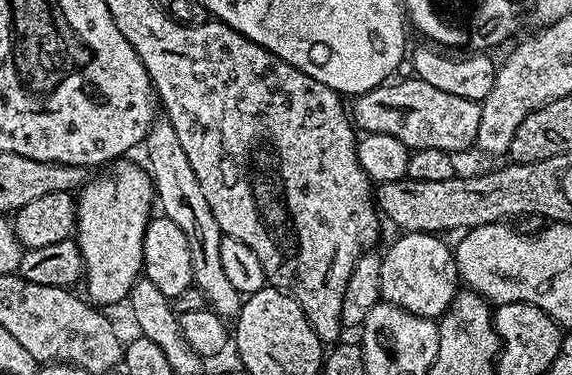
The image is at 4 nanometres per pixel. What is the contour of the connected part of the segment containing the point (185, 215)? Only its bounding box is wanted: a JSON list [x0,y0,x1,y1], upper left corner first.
[144,118,244,318]

